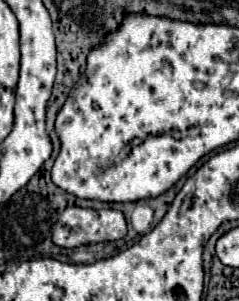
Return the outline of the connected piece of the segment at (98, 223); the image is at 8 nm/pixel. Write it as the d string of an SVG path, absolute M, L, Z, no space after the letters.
M68 206L52 228L52 242L62 248L76 248L76 246L94 244L94 242L112 242L112 240L120 240L124 236L126 236L124 214L120 210L112 210L112 208L102 208L100 212L96 212L92 208Z

